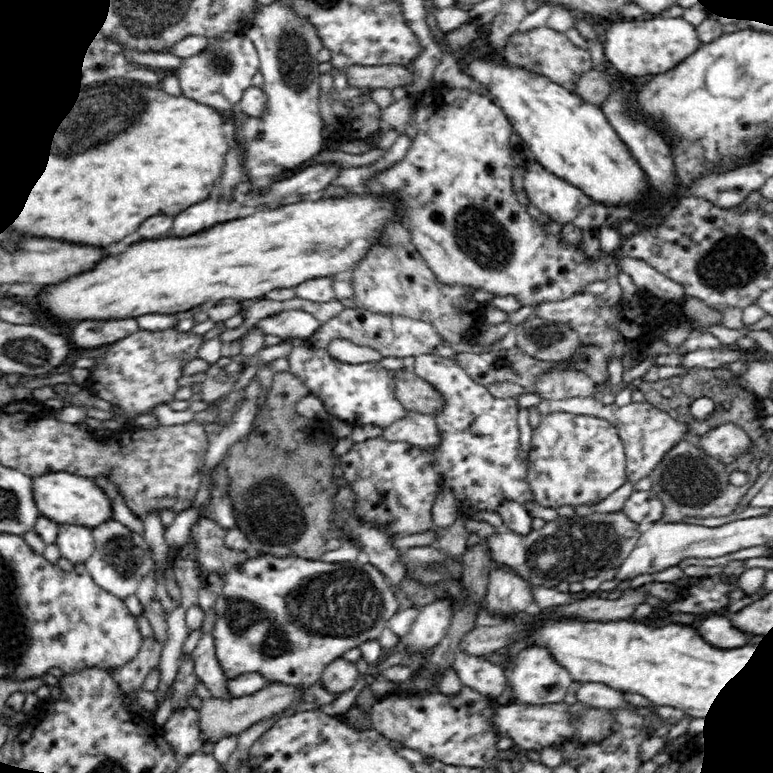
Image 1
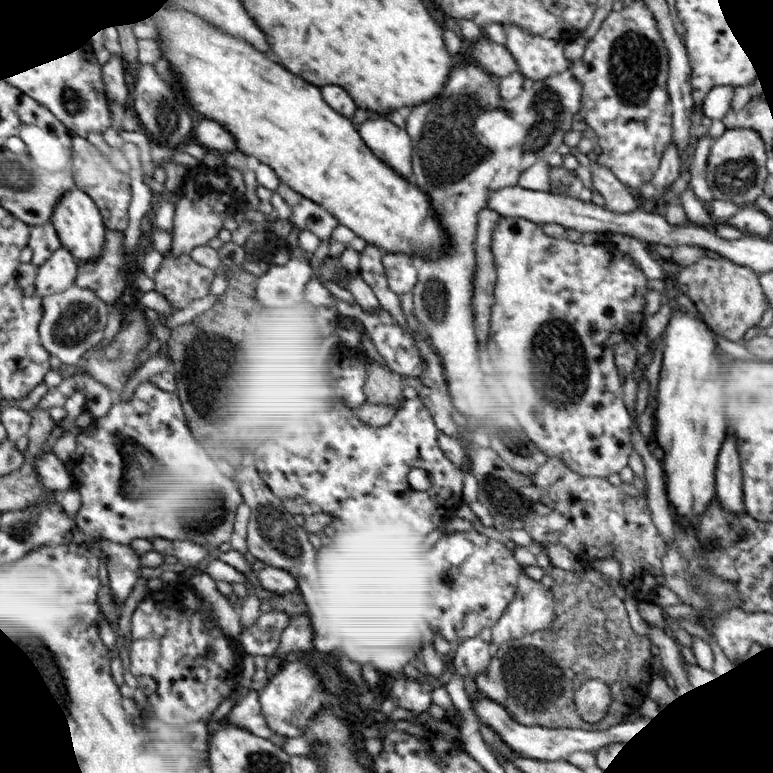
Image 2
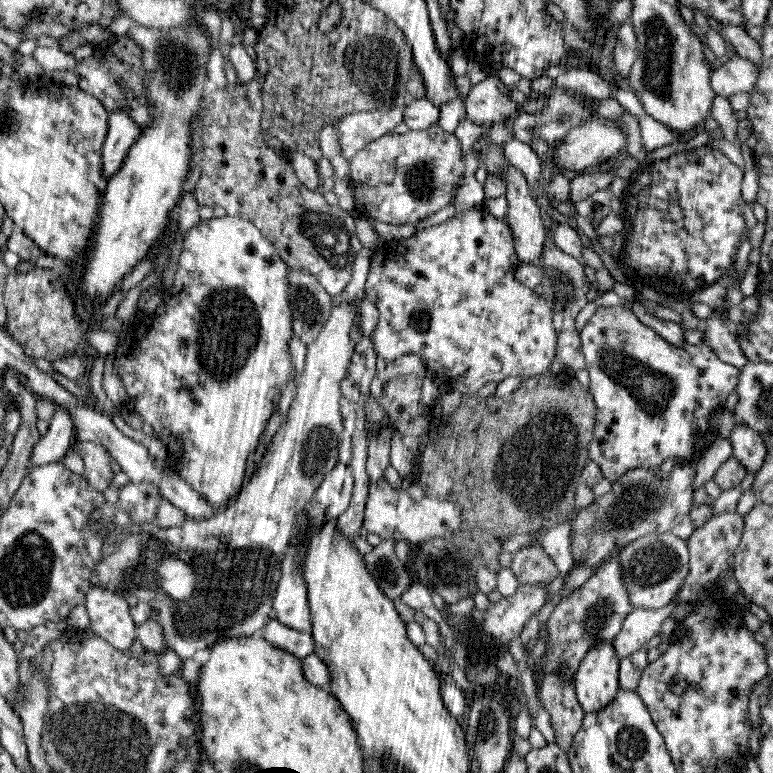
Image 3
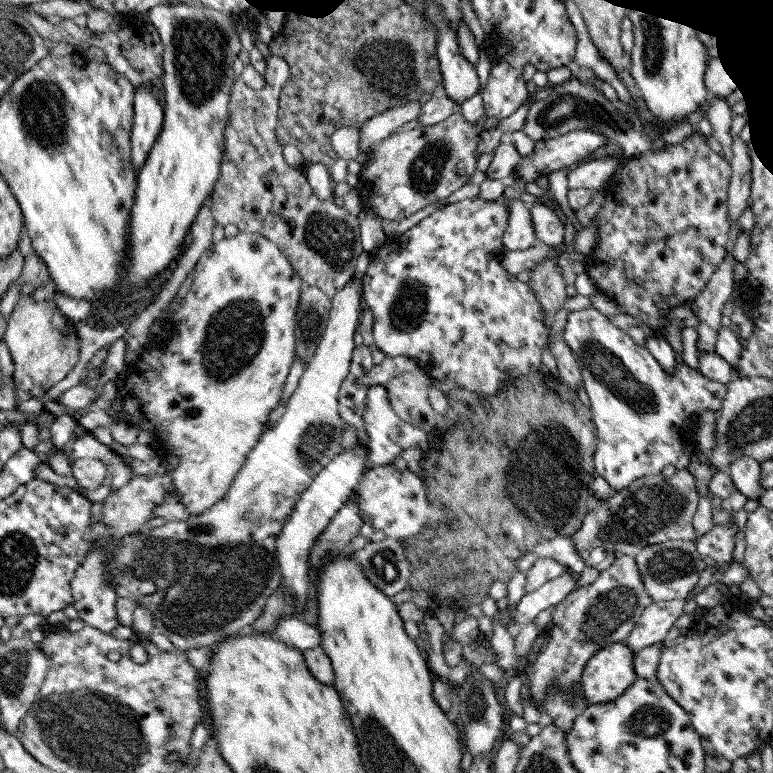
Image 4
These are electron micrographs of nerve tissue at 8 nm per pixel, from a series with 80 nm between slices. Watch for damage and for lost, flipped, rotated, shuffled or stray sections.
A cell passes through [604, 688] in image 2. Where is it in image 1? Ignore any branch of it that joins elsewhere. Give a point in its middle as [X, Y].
[724, 444]

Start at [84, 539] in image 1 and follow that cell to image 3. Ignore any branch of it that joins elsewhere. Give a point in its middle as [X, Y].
[639, 629]

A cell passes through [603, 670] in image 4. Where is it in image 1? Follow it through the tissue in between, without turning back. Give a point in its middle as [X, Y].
[65, 498]

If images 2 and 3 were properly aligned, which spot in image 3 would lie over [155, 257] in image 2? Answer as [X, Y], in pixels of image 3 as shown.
[542, 601]

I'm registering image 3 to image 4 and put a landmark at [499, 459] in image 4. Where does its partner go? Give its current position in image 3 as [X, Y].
[486, 455]

